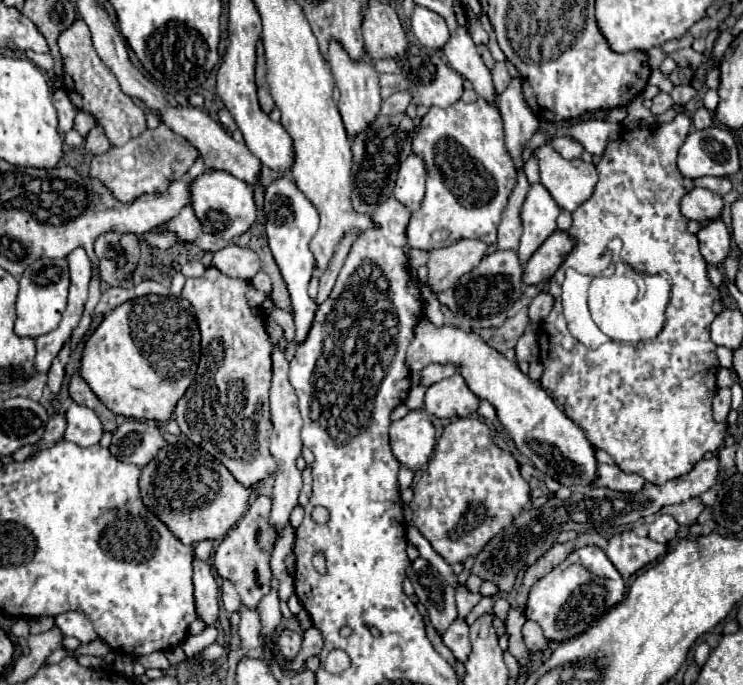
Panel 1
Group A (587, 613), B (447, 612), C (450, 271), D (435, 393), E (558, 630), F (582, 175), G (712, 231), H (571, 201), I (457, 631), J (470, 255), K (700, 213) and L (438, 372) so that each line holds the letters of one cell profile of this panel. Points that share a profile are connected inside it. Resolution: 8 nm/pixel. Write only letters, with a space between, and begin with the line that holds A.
A E
B
C J
D
F H
G
I
K
L

